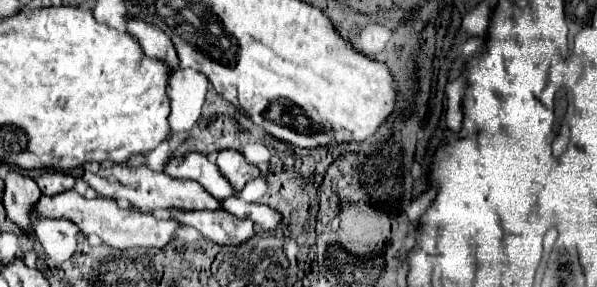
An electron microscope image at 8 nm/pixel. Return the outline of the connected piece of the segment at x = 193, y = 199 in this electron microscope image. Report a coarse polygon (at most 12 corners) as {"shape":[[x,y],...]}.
{"shape":[[145,166],[85,170],[101,196],[143,212],[221,210],[193,180]]}

